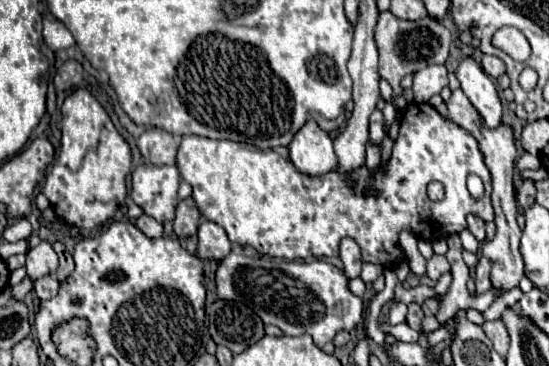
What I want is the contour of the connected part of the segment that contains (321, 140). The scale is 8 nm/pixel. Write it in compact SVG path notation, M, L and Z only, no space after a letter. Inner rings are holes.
M314 119L304 123L304 127L294 135L288 149L290 161L298 167L298 171L306 175L324 175L338 165L330 133L320 129Z

